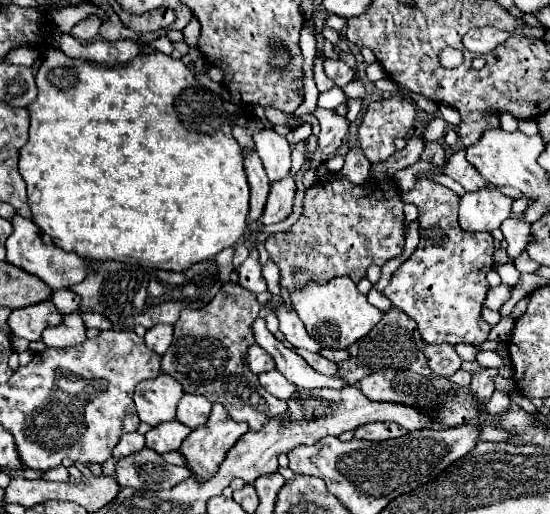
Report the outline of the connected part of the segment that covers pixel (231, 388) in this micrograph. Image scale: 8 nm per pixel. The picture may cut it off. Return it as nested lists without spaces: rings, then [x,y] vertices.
[[[226,282],[208,306],[180,312],[172,346],[162,356],[162,370],[176,378],[184,392],[202,394],[212,404],[220,402],[234,422],[244,422],[252,430],[260,430],[268,418],[282,416],[288,410],[286,402],[268,394],[246,366],[246,350],[254,344],[252,322],[260,308],[256,294],[244,290],[238,282]]]

